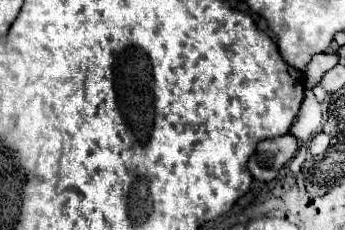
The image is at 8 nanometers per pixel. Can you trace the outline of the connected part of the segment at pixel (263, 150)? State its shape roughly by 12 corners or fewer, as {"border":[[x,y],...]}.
{"border":[[293,135],[265,139],[249,159],[259,181],[273,181],[293,159]]}

